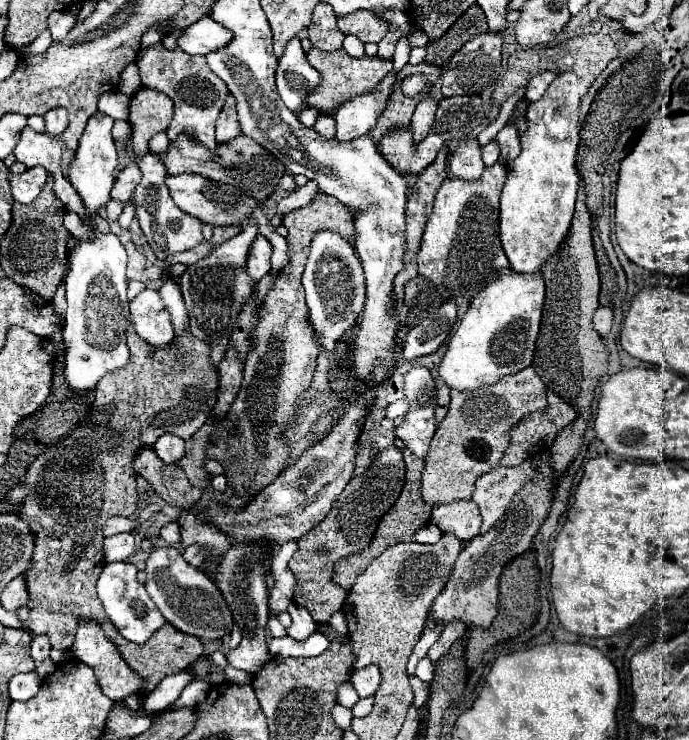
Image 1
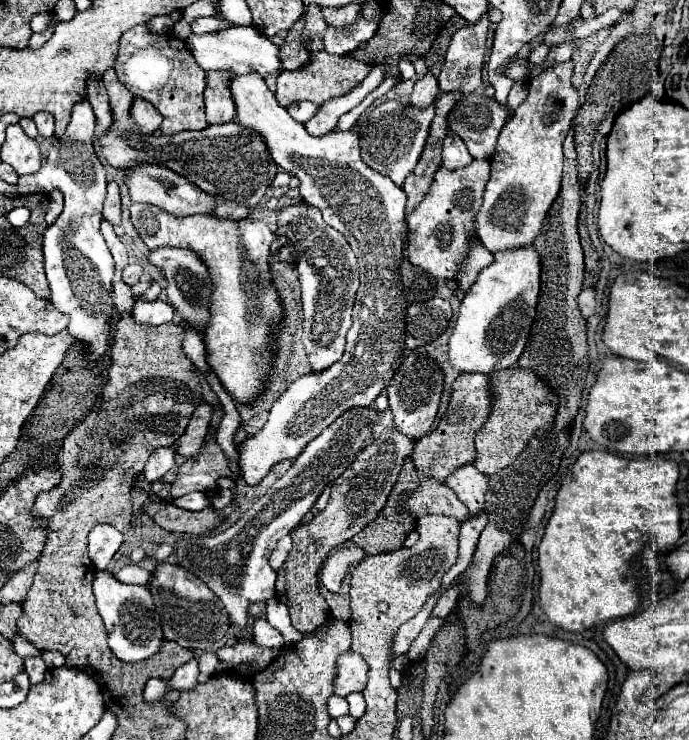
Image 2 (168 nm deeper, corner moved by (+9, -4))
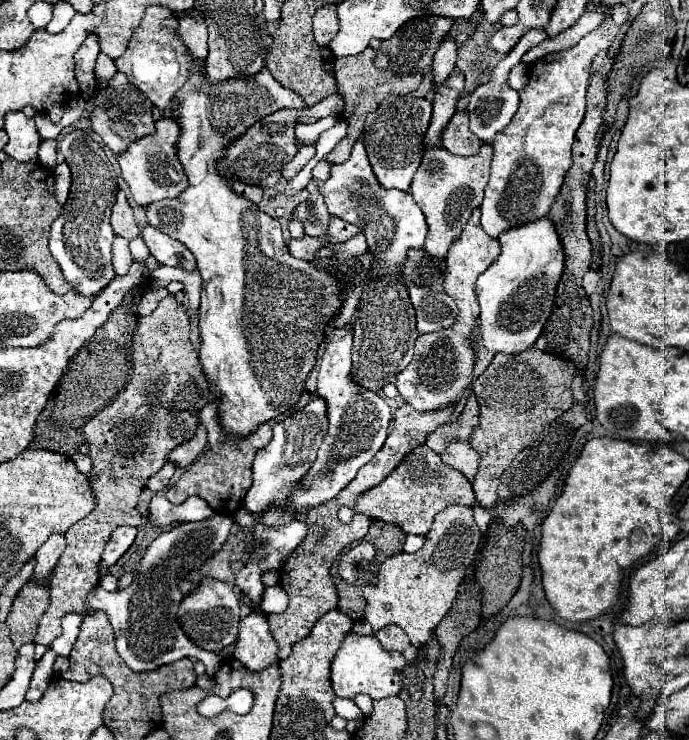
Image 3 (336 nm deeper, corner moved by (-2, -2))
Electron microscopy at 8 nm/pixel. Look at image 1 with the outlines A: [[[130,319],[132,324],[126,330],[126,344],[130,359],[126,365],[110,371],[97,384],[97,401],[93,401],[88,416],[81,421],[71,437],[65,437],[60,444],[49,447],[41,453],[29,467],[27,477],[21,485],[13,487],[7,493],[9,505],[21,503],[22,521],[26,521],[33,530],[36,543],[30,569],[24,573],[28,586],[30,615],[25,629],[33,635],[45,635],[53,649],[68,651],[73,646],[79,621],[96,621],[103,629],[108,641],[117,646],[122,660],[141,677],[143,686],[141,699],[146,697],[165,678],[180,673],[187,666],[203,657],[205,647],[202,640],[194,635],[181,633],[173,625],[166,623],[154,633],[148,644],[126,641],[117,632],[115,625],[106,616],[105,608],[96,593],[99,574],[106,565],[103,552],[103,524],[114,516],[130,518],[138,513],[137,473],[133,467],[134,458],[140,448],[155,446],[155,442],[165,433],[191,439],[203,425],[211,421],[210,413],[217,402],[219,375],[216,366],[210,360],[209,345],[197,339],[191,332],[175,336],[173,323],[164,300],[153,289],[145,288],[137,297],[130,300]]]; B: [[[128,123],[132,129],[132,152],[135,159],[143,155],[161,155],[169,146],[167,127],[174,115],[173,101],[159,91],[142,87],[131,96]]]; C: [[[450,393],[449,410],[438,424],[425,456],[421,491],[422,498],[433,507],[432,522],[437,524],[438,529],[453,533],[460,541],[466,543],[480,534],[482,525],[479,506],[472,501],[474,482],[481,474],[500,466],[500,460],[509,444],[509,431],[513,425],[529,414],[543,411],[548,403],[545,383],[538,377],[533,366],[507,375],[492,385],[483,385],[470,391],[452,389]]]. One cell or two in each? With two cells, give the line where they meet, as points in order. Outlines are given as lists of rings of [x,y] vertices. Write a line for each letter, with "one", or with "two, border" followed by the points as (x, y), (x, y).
A: two, border (132, 324), (135, 331), (151, 344), (164, 345), (175, 336)
B: two, border (165, 131), (162, 130), (156, 133), (149, 140), (148, 148), (150, 153)
C: two, border (471, 500), (469, 498), (458, 498), (448, 503), (436, 503), (432, 506)

